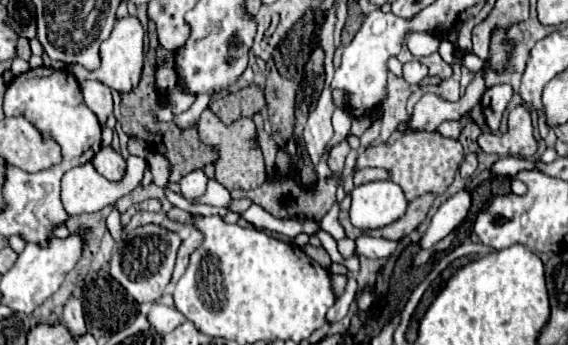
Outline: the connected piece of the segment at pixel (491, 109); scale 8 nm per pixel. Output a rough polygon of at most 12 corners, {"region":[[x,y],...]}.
{"region":[[509,84],[490,87],[482,113],[490,131],[498,131],[514,95]]}

